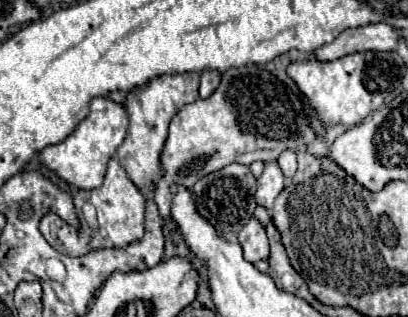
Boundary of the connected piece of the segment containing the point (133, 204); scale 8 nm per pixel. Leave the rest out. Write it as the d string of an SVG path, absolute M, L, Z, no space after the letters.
M113 157L109 161L103 185L97 187L97 189L91 189L91 191L77 191L75 197L73 197L73 203L75 203L77 215L81 217L85 229L89 229L85 219L83 219L83 211L81 211L81 207L85 203L91 203L97 209L97 221L99 221L99 227L95 231L97 235L95 233L91 235L91 231L81 231L81 235L79 235L79 243L81 243L79 249L81 249L81 253L85 253L85 251L89 251L93 247L127 247L127 245L135 243L135 239L143 237L143 231L145 231L145 223L143 223L145 195L129 179L125 167L119 163L117 157Z

